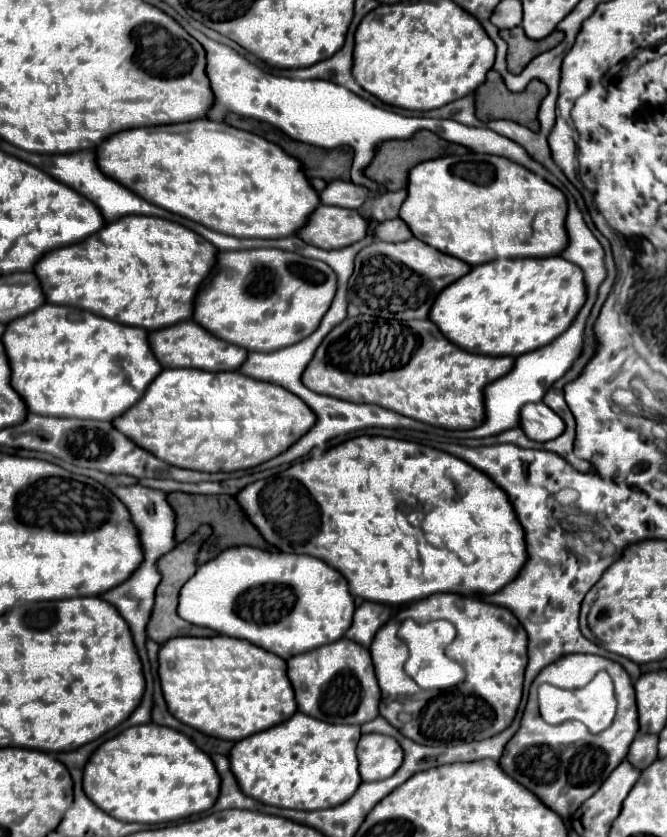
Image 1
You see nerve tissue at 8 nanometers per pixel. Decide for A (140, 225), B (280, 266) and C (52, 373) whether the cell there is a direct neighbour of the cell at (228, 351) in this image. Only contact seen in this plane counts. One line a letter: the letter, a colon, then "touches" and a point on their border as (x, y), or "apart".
A: touches (170, 325)
B: touches (219, 337)
C: touches (154, 353)

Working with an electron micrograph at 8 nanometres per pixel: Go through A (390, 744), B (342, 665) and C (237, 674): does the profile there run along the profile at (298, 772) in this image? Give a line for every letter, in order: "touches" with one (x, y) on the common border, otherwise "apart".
A: touches (357, 759)
B: touches (327, 721)
C: touches (267, 728)

